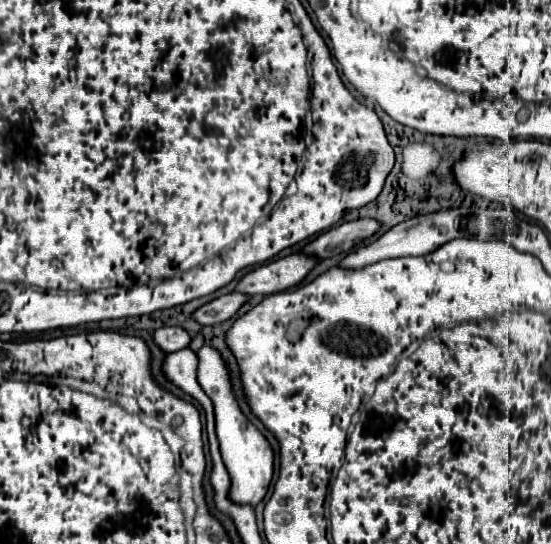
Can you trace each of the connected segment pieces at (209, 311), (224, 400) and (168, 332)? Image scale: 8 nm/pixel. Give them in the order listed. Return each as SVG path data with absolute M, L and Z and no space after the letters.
M232 292L232 294L226 294L226 296L212 300L210 304L204 304L202 308L196 310L194 316L204 326L220 324L224 320L230 320L248 300L250 300L250 296L246 296L242 292Z
M202 346L200 350L200 370L198 370L198 380L204 392L212 398L214 402L214 412L216 412L216 432L220 440L220 452L222 460L228 468L228 474L232 478L232 488L230 488L230 500L236 504L252 504L256 506L268 492L272 474L274 474L274 450L266 436L244 416L236 394L232 390L232 378L228 370L228 362L222 358L222 354L212 348L212 346Z
M172 326L172 328L158 328L154 330L154 342L164 350L164 352L178 352L182 348L188 348L192 336L180 328L180 326Z

